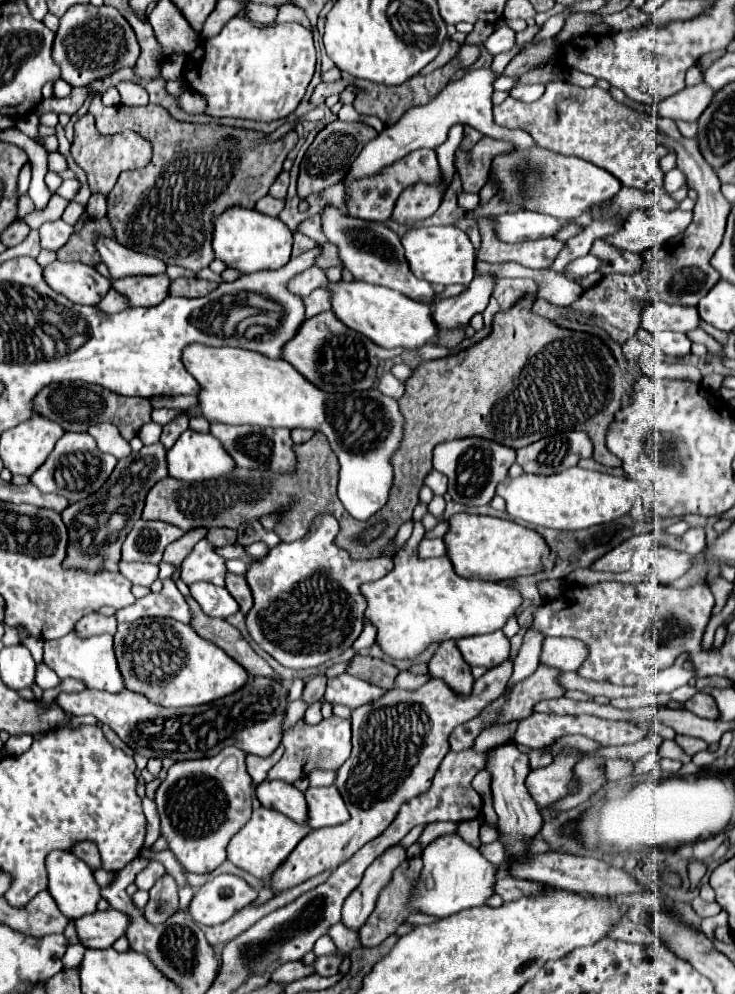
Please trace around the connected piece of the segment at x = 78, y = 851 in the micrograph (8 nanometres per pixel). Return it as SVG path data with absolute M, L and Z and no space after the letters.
M78 843L78 847L74 847L74 851L72 851L78 859L82 859L84 863L88 863L88 867L92 869L92 871L96 871L96 869L100 869L102 865L100 865L100 855L98 855L98 849L94 847L94 843Z

